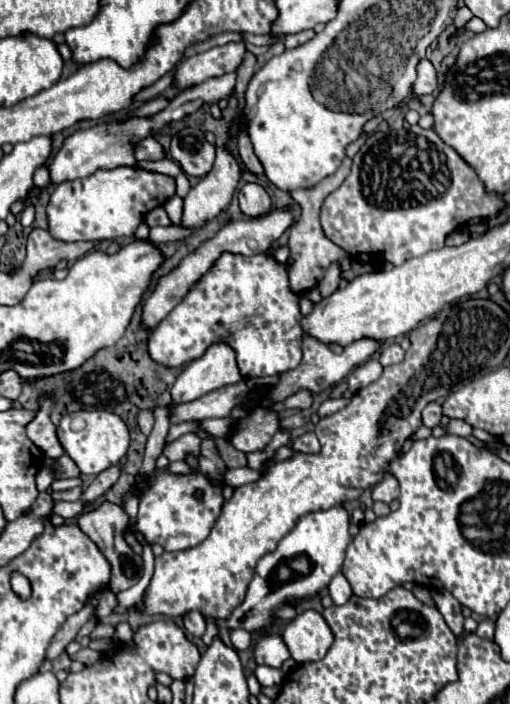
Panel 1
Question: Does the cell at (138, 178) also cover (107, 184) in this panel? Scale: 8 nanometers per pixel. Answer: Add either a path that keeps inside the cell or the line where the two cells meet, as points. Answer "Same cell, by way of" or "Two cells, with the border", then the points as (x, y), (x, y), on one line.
Same cell, by way of (121, 192)

